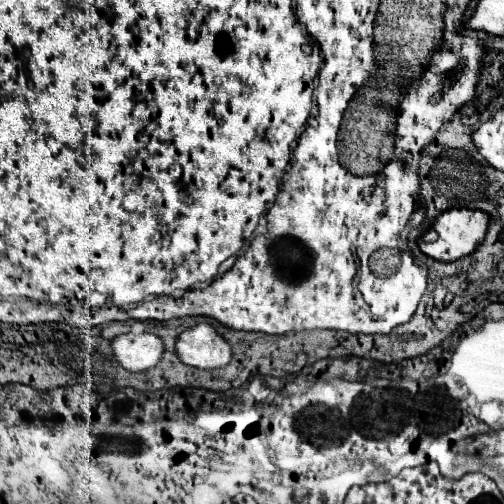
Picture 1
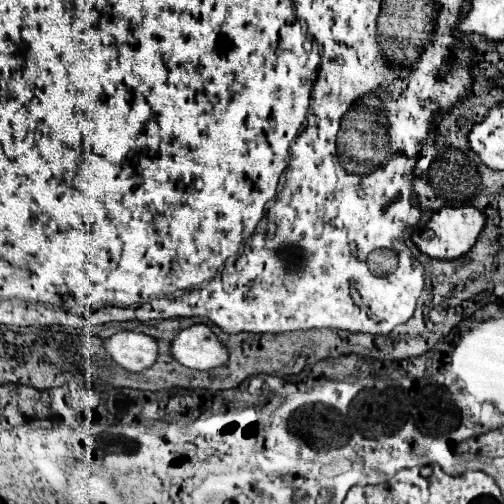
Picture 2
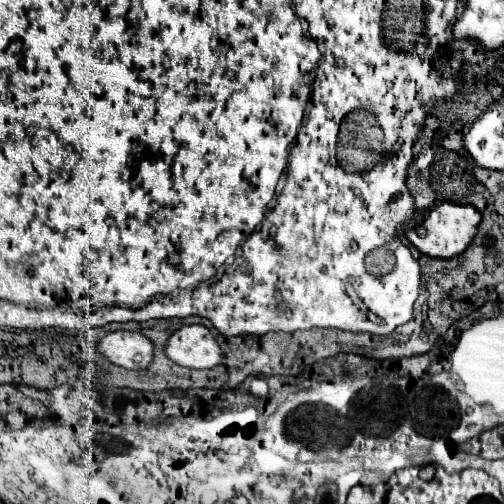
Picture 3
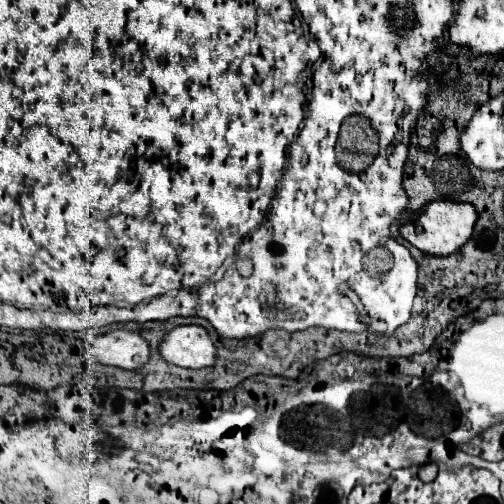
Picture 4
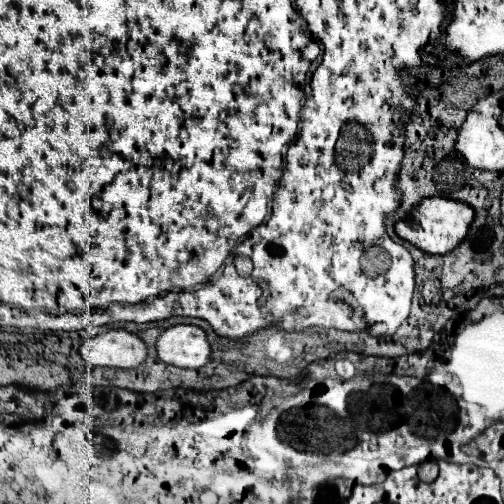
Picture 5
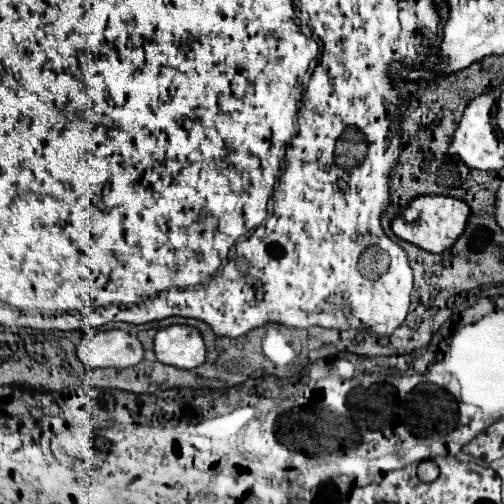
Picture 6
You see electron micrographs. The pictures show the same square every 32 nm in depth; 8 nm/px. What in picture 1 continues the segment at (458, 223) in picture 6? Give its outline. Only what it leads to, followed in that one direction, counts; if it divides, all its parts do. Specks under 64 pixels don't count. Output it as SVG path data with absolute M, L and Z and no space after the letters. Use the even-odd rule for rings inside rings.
M450 208L450 210L446 210L446 212L442 212L442 214L438 214L436 218L434 218L434 222L432 222L432 234L430 236L436 236L434 240L432 238L428 238L426 236L426 232L418 238L418 246L420 246L420 250L426 254L426 256L430 256L430 258L434 258L434 260L442 260L442 262L454 262L454 260L458 260L458 258L462 258L462 256L468 256L468 254L472 254L476 248L478 248L478 244L484 240L484 236L486 236L486 230L488 230L488 214L484 216L484 212L480 212L480 210L472 210L472 208Z

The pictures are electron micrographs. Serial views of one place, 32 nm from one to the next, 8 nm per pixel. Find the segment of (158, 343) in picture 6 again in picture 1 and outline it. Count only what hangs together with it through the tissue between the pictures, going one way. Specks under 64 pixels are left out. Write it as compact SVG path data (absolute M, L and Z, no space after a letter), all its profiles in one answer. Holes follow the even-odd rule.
M198 324L178 336L176 354L186 366L214 370L232 360L232 346L210 324Z

